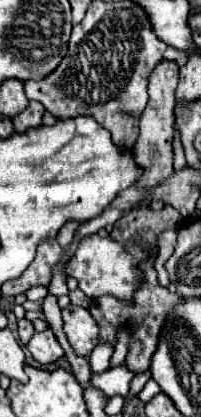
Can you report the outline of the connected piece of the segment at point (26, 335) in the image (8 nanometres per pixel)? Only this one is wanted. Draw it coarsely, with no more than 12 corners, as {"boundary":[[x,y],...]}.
{"boundary":[[26,318],[18,320],[18,336],[28,344],[34,326]]}

